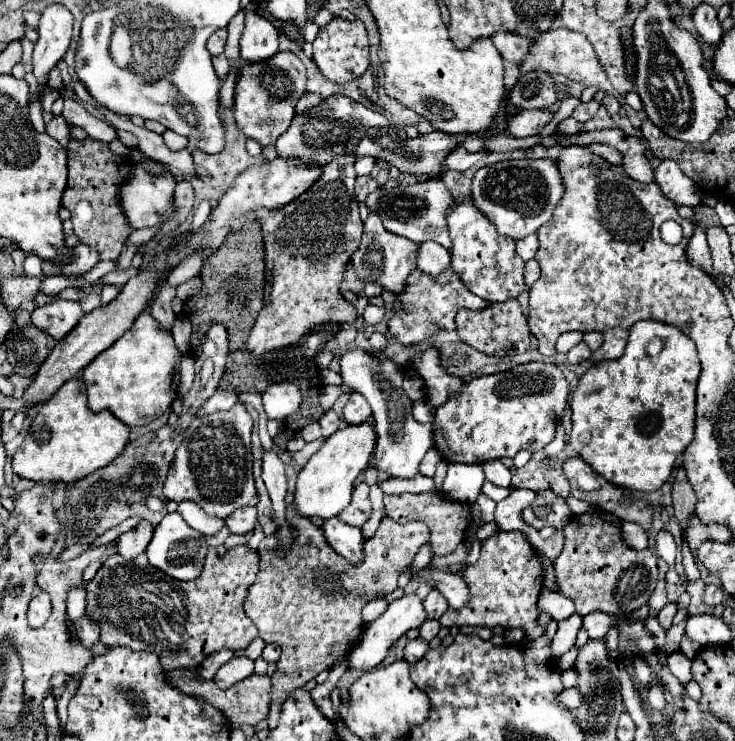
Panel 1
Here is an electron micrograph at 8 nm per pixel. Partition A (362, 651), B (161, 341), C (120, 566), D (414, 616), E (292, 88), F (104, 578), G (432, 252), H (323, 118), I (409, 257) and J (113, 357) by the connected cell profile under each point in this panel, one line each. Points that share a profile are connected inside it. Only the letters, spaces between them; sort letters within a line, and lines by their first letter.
A D
B J
C F
E
G
H
I

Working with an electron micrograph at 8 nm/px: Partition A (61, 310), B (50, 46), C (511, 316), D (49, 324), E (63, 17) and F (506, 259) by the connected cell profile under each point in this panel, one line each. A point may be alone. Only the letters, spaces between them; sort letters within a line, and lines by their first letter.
A D
B E
C
F

